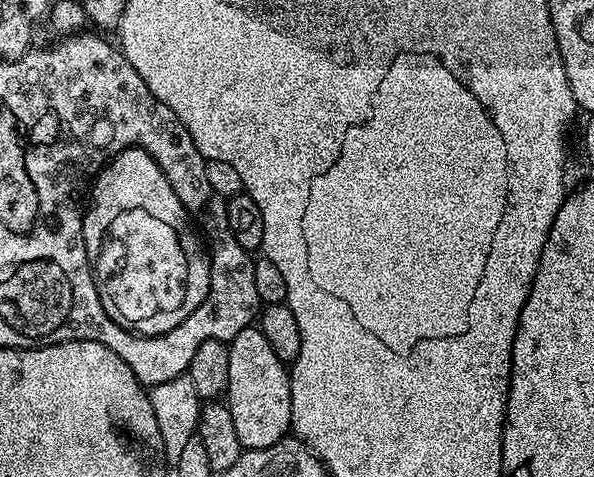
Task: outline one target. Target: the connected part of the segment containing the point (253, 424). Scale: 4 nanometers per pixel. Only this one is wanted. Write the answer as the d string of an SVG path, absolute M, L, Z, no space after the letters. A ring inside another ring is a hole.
M253 326L227 341L230 354L230 378L226 403L238 430L241 449L269 448L285 439L292 426L292 382L285 361L274 354L266 334Z

